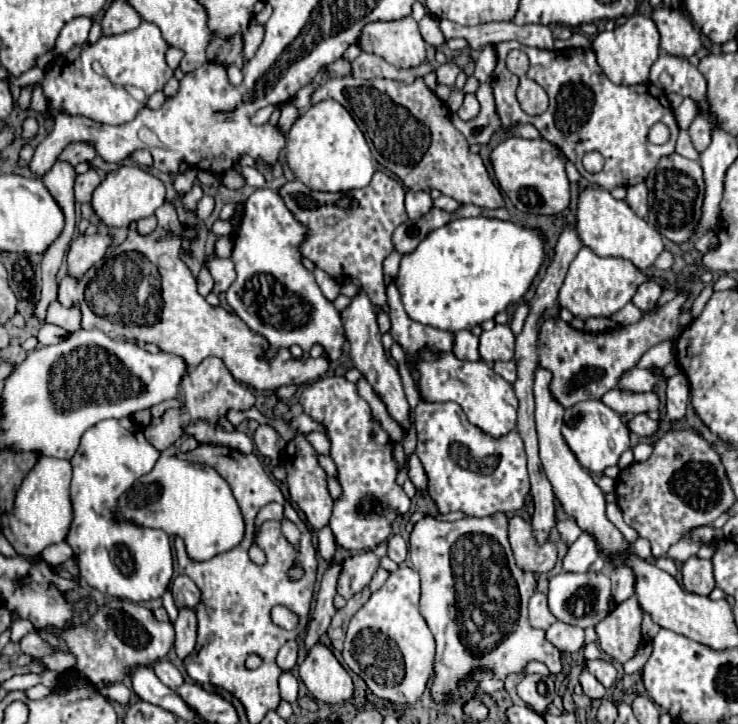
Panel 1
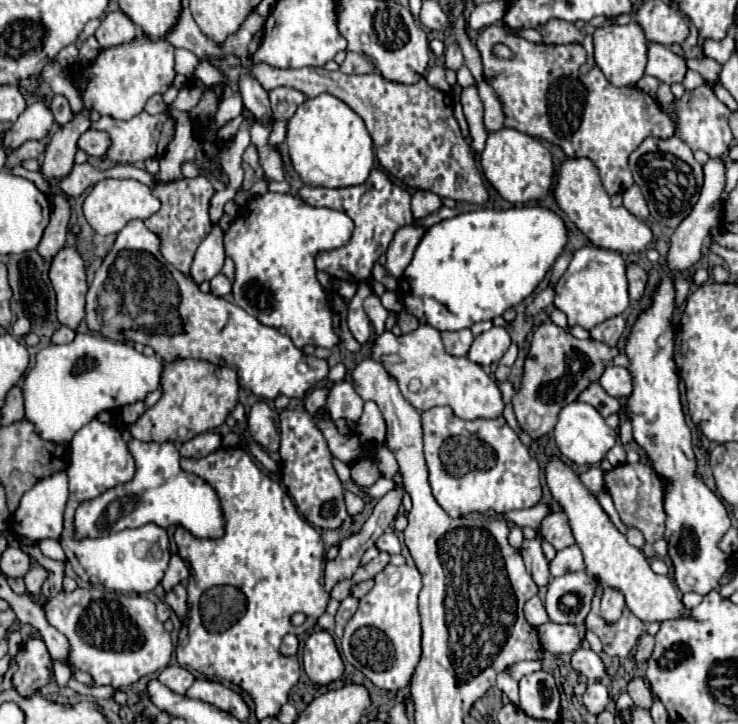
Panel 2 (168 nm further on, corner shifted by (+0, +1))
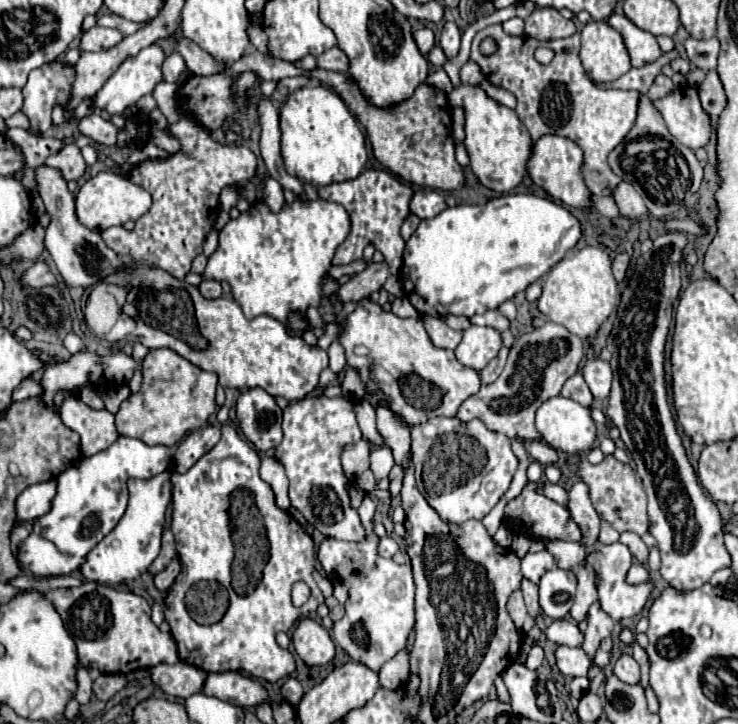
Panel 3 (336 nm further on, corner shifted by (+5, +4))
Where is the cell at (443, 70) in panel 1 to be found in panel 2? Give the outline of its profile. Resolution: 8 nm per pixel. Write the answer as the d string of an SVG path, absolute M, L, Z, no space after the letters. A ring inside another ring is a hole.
M449 43L445 47L445 67L457 71L461 65L463 65L463 53L461 53L459 45L457 43Z

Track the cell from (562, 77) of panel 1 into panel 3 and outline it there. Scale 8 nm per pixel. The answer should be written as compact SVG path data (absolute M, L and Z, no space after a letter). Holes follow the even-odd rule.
M492 24L476 32L470 60L474 60L482 68L484 76L494 86L500 86L516 96L516 114L528 128L532 140L538 140L546 134L556 134L574 140L584 150L582 174L590 192L594 196L610 196L614 192L622 178L610 172L608 154L626 138L626 134L634 126L634 120L638 116L640 94L634 90L598 90L586 78L582 68L580 34L562 40L540 42L530 36L510 36L502 30L500 24ZM486 36L496 38L498 42L498 50L492 56L482 56L478 50L480 42ZM540 46L552 48L556 52L554 60L546 66L534 58L534 50Z

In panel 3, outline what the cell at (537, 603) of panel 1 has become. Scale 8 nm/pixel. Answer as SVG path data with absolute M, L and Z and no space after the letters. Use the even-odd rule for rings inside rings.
M520 590L510 596L510 600L508 600L508 612L510 612L510 616L512 616L512 620L514 620L514 624L516 624L518 630L528 632L528 630L532 630L536 626L536 620L526 610L526 604L524 604L524 598L522 598Z

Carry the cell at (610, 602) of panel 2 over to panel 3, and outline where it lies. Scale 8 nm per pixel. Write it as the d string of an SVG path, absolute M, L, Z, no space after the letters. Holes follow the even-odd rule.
M594 602L588 610L588 628L584 634L584 644L582 648L586 650L586 654L592 658L596 648L600 646L602 638L610 636L614 630L614 620L610 620L610 616L606 616L606 612L602 612L602 606L598 602Z

